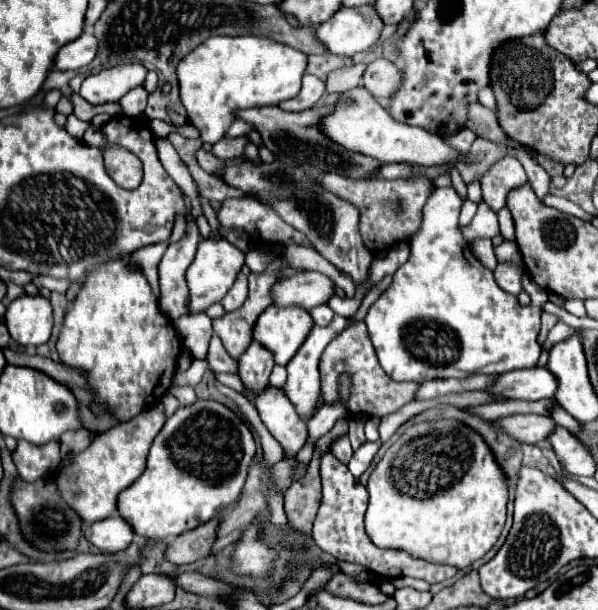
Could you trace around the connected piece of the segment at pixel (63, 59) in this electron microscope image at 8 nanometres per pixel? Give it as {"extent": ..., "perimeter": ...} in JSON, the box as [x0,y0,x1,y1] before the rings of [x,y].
{"extent":[53,33,97,71],"perimeter":[[[83,33],[81,37],[77,37],[75,41],[63,45],[59,49],[59,53],[55,55],[55,61],[53,61],[53,67],[59,69],[59,71],[65,71],[65,69],[79,69],[79,67],[85,67],[93,61],[97,53],[97,43],[95,43],[95,37],[91,33]]]}

